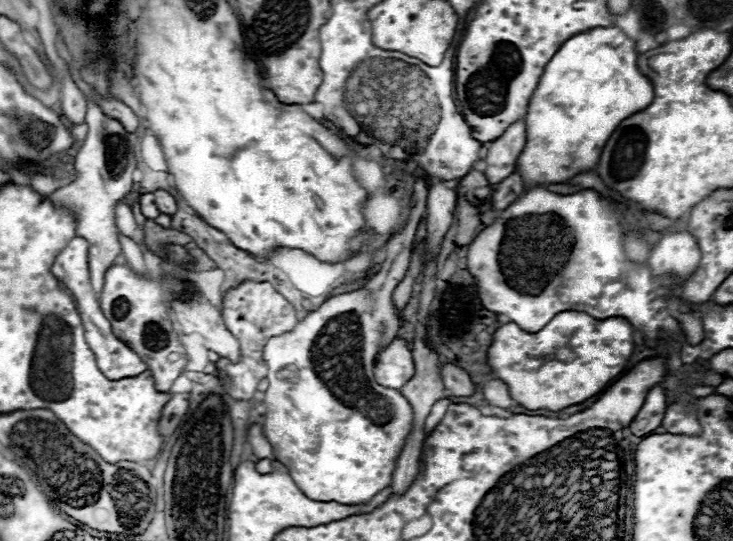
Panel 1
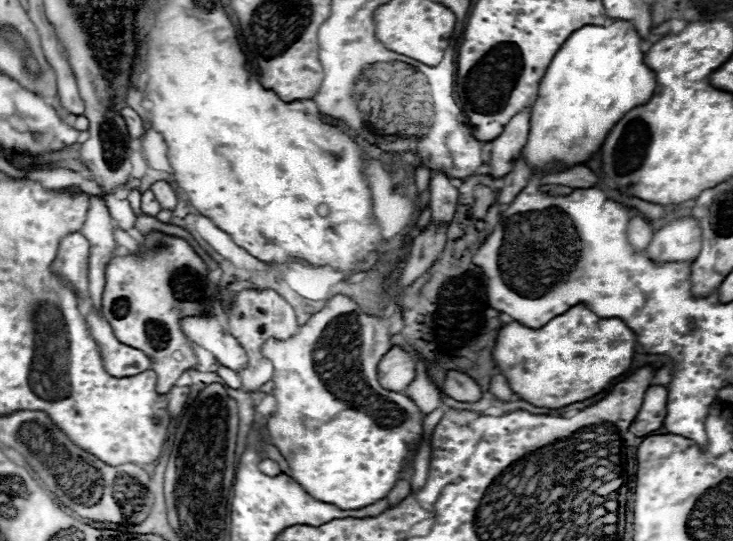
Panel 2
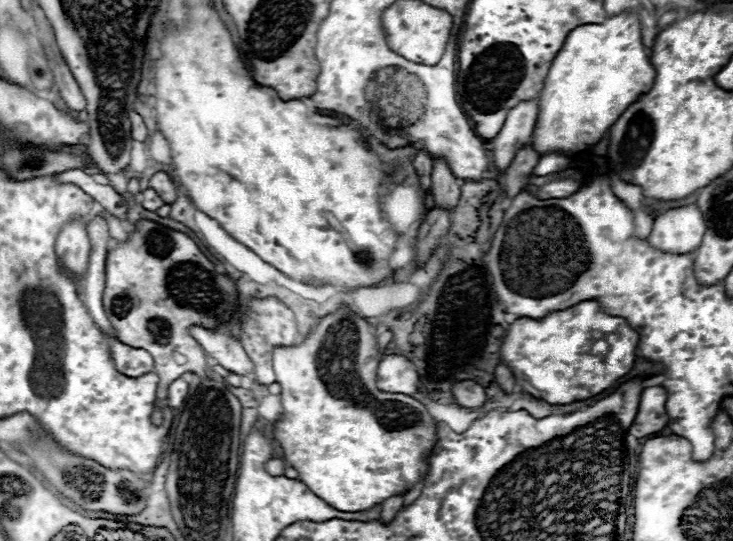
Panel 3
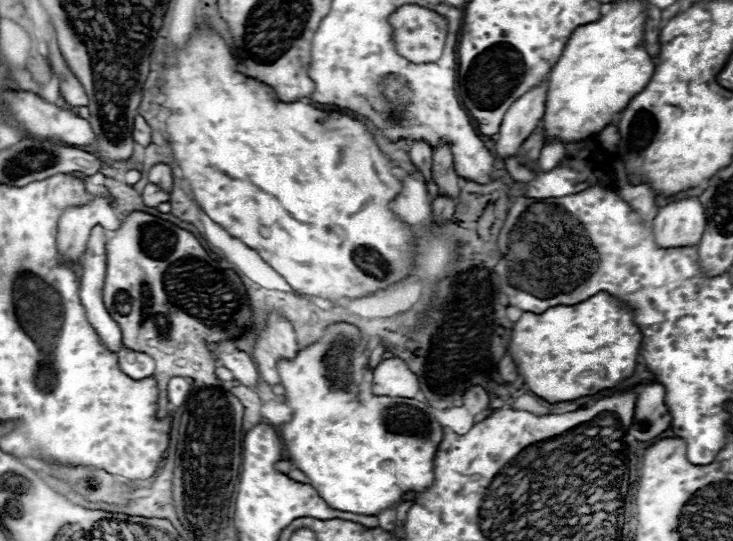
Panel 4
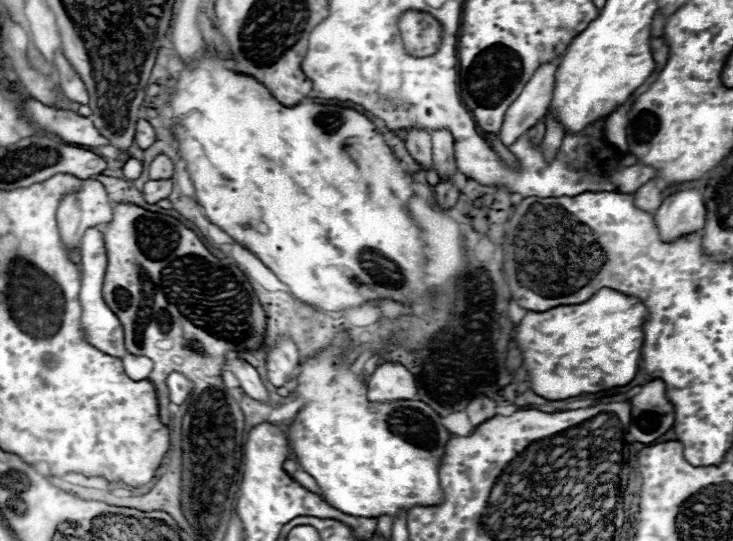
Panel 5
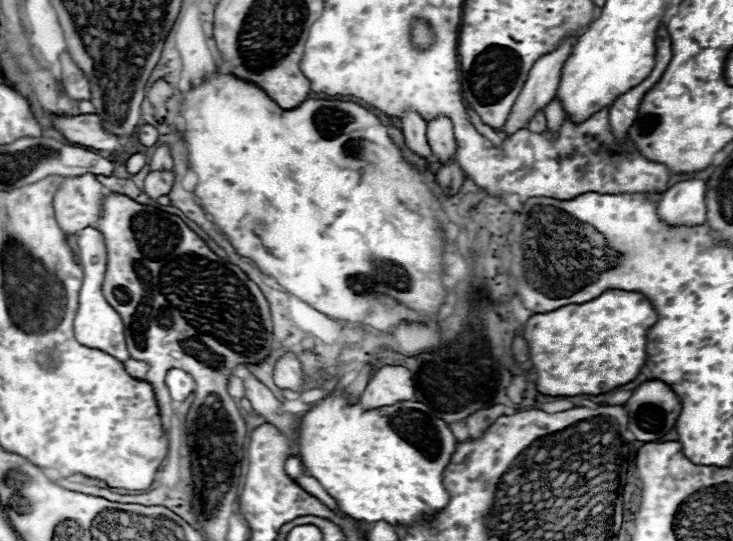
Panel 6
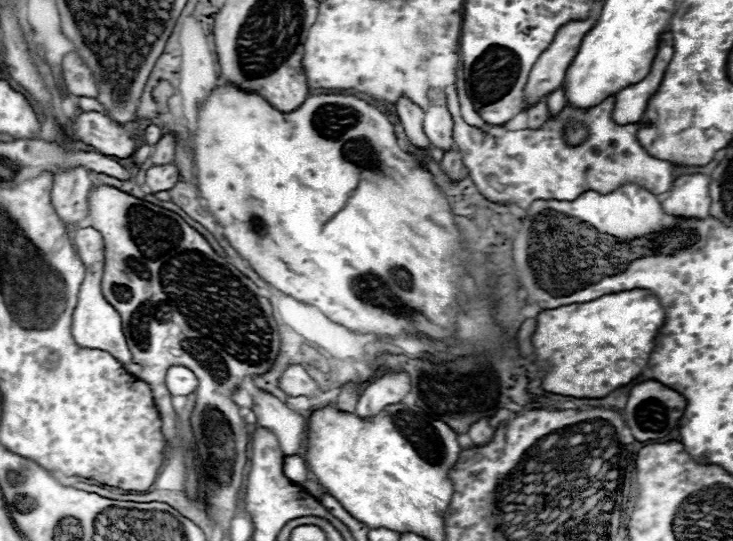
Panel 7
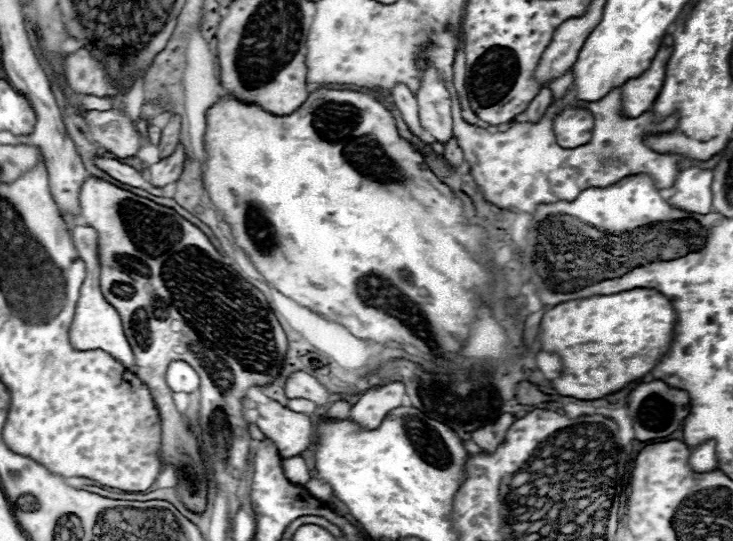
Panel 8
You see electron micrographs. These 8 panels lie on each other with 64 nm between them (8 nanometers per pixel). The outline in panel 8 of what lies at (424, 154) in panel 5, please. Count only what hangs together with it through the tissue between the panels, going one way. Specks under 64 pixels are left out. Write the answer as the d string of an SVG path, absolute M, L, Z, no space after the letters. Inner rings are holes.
M396 84L394 90L392 90L392 98L394 98L394 104L398 106L404 122L408 124L408 128L418 136L418 134L420 134L418 104L416 104L416 98L414 98L414 94L410 92L410 88L404 86L404 84Z

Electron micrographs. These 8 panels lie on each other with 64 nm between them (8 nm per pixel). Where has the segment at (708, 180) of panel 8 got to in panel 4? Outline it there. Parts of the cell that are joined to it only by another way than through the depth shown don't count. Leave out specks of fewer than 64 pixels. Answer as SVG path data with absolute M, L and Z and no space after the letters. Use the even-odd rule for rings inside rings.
M696 196L674 200L658 210L652 228L656 244L662 248L698 244L706 228L704 206Z

